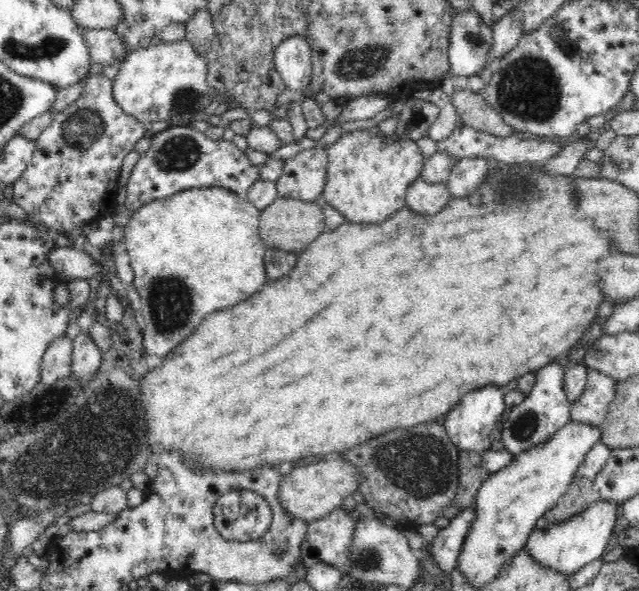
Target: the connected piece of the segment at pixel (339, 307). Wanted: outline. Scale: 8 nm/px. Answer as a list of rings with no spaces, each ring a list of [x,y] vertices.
[[[539,163],[521,164],[508,168],[505,164],[500,164],[497,170],[489,169],[487,176],[485,176],[484,184],[476,189],[473,195],[463,196],[463,198],[450,198],[449,202],[445,204],[445,208],[433,216],[426,214],[417,214],[408,206],[397,210],[391,218],[387,218],[381,224],[357,223],[345,221],[339,228],[333,230],[325,230],[319,235],[317,240],[314,240],[307,246],[305,250],[298,252],[297,266],[283,278],[277,280],[269,280],[257,294],[253,294],[251,298],[247,298],[245,302],[239,302],[227,310],[209,314],[201,326],[189,334],[189,338],[185,338],[185,342],[175,345],[175,348],[170,353],[167,353],[161,366],[157,366],[145,374],[145,378],[141,378],[141,402],[145,404],[145,418],[147,418],[147,442],[149,446],[157,446],[161,450],[181,450],[181,457],[185,459],[185,463],[192,468],[198,470],[215,470],[221,472],[243,472],[254,470],[264,465],[271,465],[275,469],[279,469],[280,465],[285,462],[295,462],[301,458],[309,456],[326,458],[327,456],[341,454],[352,450],[354,446],[365,444],[367,440],[380,436],[381,433],[389,433],[389,430],[407,429],[413,426],[421,425],[423,423],[434,421],[437,417],[444,417],[453,409],[464,397],[471,391],[475,391],[483,386],[495,385],[505,386],[511,380],[517,380],[520,376],[528,372],[537,372],[540,368],[548,365],[555,360],[563,360],[567,351],[582,338],[583,333],[590,324],[593,324],[597,318],[597,311],[599,305],[607,298],[604,298],[600,282],[593,276],[593,272],[597,270],[597,262],[601,262],[603,258],[607,258],[609,254],[617,252],[615,248],[611,248],[613,244],[609,244],[609,233],[599,230],[598,226],[593,228],[594,224],[584,216],[584,213],[577,206],[577,199],[575,189],[573,189],[572,178],[577,173],[572,173],[567,176],[549,176],[544,174],[542,165]]]

